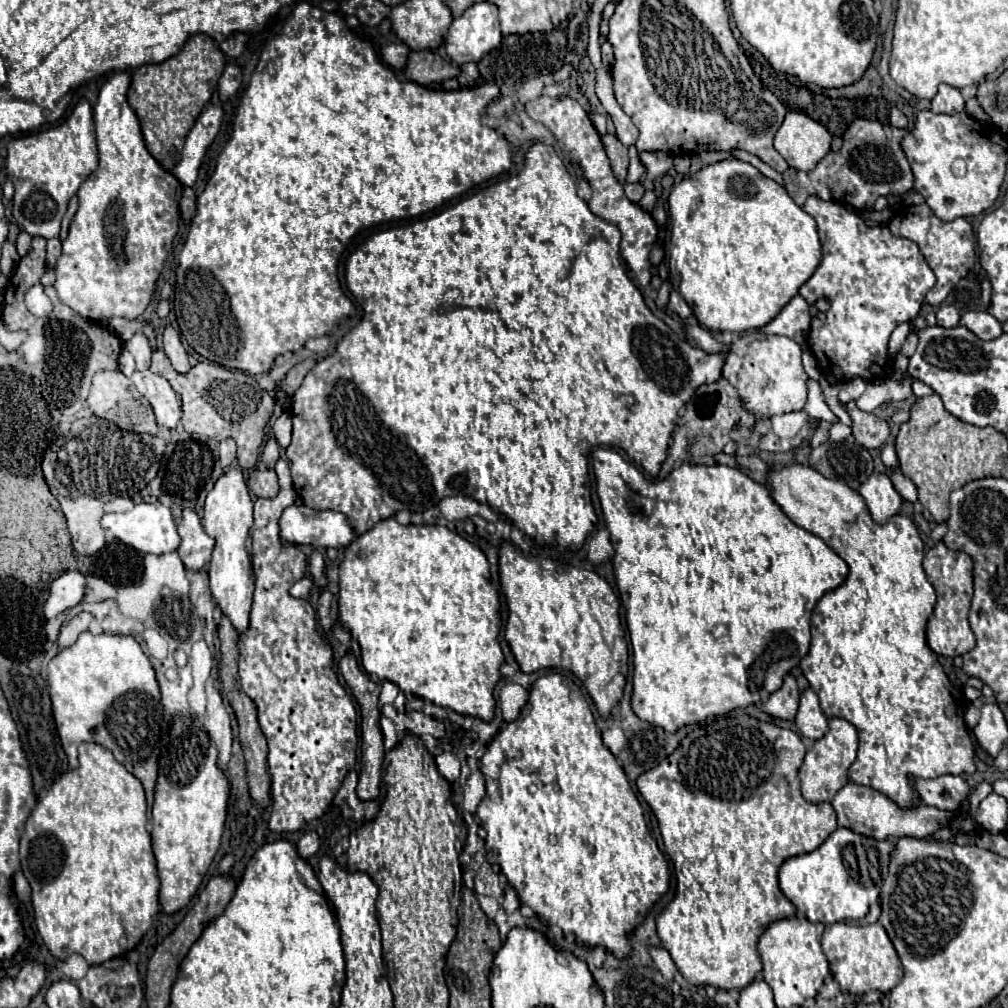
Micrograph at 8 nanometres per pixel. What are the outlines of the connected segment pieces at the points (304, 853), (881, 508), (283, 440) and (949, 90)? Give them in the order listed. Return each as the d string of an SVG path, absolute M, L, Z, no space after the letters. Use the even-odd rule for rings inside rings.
M304 832L296 844L296 852L300 858L310 858L320 850L320 836L316 832Z
M874 472L874 476L870 476L866 484L862 484L860 494L866 500L872 520L876 524L888 522L892 516L900 514L902 510L902 496L896 492L896 488L892 486L886 474Z
M282 412L276 420L274 420L274 426L272 426L274 434L276 434L276 440L278 444L282 446L282 450L290 444L290 438L292 438L292 422L290 422L290 416L286 412Z
M940 84L938 94L932 98L932 112L942 112L942 114L958 114L964 110L964 98L958 88Z

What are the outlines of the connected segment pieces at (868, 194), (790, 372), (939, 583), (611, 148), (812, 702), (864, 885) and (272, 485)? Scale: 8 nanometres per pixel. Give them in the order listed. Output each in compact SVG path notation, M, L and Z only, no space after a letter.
M854 120L848 130L844 132L844 146L838 152L830 152L826 158L822 158L818 162L818 166L812 172L802 172L796 168L788 168L782 176L784 176L784 188L790 194L790 198L802 206L806 202L808 196L820 196L822 200L836 200L836 202L844 202L848 206L854 206L854 210L868 210L874 206L876 198L880 196L888 196L888 194L904 194L908 190L912 190L914 186L914 176L910 170L910 164L902 152L900 140L906 134L906 130L900 128L884 128L880 122L876 120Z
M686 324L686 334L692 338L698 348L708 354L726 354L722 366L722 378L736 388L744 408L760 418L772 418L776 414L786 414L794 410L802 410L806 404L806 372L802 368L802 346L790 340L788 336L774 336L752 332L738 336L730 342L716 340L706 328Z
M938 542L924 556L924 572L936 590L936 606L926 628L926 640L930 648L940 656L966 654L976 644L968 624L968 610L972 600L972 558L960 550L956 552L946 548L944 542Z
M606 132L606 134L602 136L602 142L604 142L606 154L608 154L610 162L612 162L614 176L624 184L624 180L626 180L626 170L628 170L628 148L622 146L622 142L620 142L614 134L610 134L610 132Z
M812 688L802 692L794 722L801 735L812 740L820 740L828 732L828 718L824 716L818 696Z
M838 828L828 836L828 840L814 852L794 856L786 860L780 868L780 888L784 896L804 914L810 922L834 924L846 918L864 918L870 904L878 898L878 884L872 876L872 852L892 852L894 842L876 842L872 838L860 836L848 828Z
M254 470L248 476L248 488L256 498L274 498L278 494L278 478L274 470Z

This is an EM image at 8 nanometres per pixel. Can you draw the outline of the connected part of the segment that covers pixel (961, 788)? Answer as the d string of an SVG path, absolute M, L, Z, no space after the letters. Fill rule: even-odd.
M944 774L934 780L914 780L920 802L940 810L956 810L970 794L970 786L962 776Z

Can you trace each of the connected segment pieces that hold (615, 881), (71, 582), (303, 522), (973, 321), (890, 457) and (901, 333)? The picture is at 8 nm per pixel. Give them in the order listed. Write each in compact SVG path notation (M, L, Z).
M546 674L540 676L532 690L530 700L522 708L520 716L514 722L508 722L504 730L500 730L494 740L488 744L486 754L480 758L480 772L486 782L486 796L478 806L476 816L480 818L480 824L486 830L486 846L490 846L492 862L500 866L500 872L508 878L508 884L518 892L520 904L530 906L538 918L546 918L550 926L560 926L564 934L574 934L574 938L588 948L604 948L606 952L612 952L616 958L628 958L632 956L632 944L630 944L630 932L634 932L646 918L648 910L656 900L664 896L664 892L670 886L670 868L664 858L664 854L658 850L656 840L650 836L644 810L632 792L626 774L618 766L614 754L604 746L602 736L594 724L594 716L590 712L590 706L580 692L580 688L566 676L566 674Z
M68 570L52 580L48 598L44 602L44 618L46 622L66 610L72 610L82 602L86 594L86 576L78 570Z
M288 506L280 516L280 538L298 546L308 544L314 548L340 548L356 540L356 530L342 512Z
M974 310L974 312L966 312L960 320L962 326L970 328L980 340L996 340L1002 334L1002 324L990 316L986 310Z
M893 444L883 447L881 450L881 460L886 468L896 468L898 458Z
M904 322L904 324L900 324L894 332L892 332L892 336L890 336L890 354L894 356L894 354L898 354L900 352L900 348L902 348L902 344L904 344L904 340L906 340L906 336L912 332L912 326L910 326L910 322Z

